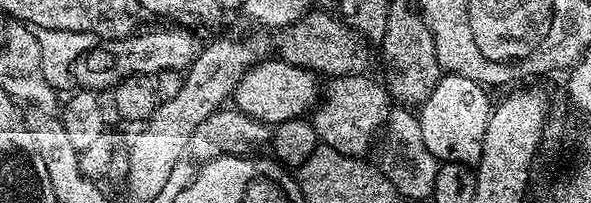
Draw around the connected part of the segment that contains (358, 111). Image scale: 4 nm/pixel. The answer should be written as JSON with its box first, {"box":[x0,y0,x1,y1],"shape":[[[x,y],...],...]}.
{"box":[310,73,390,158],"shape":[[[346,73],[341,77],[332,77],[325,89],[323,86],[322,100],[310,113],[321,146],[347,157],[363,158],[372,140],[374,145],[388,119],[390,94],[381,82],[379,85],[374,78],[368,76],[364,73]]]}

